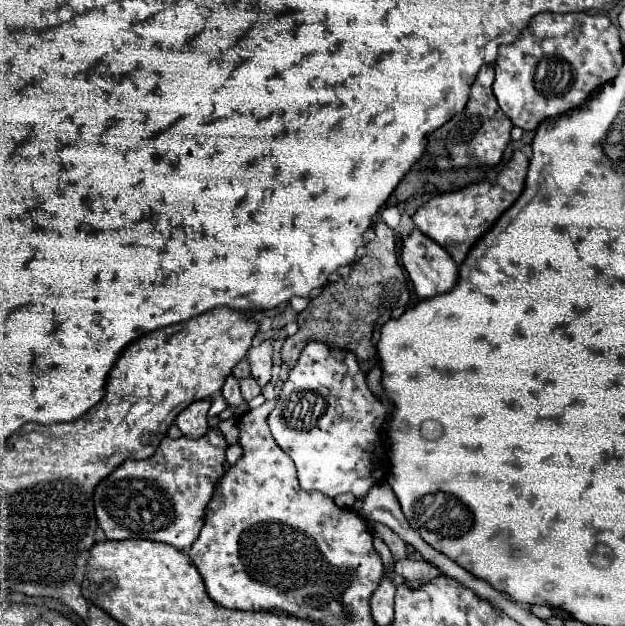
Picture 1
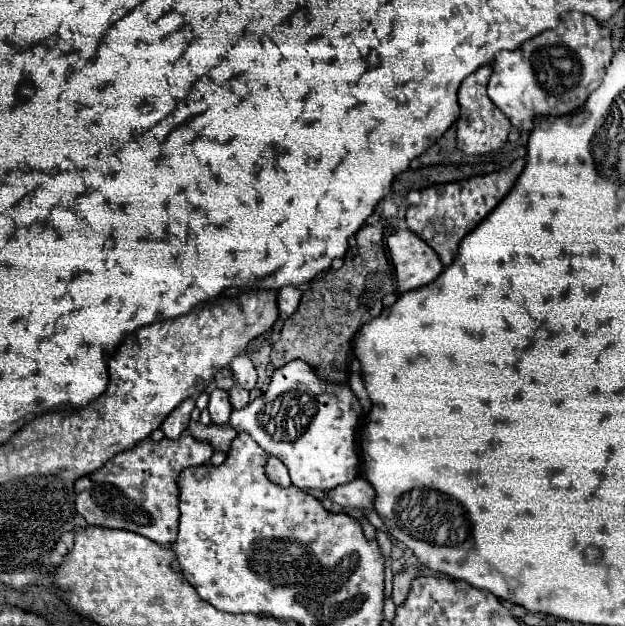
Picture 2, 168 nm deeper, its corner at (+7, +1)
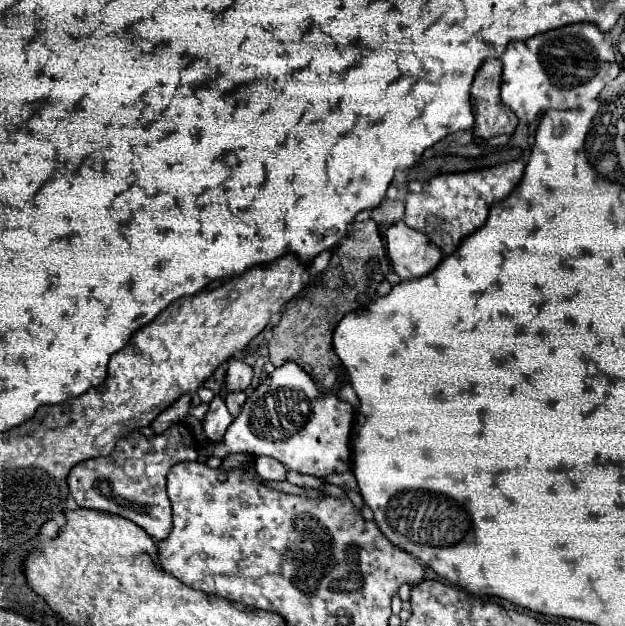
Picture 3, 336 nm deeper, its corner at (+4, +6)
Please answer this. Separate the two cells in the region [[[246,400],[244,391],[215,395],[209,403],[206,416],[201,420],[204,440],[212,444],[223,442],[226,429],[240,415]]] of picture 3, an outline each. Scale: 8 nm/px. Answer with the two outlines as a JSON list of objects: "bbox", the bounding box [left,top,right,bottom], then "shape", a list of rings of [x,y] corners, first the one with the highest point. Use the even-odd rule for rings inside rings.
[{"bbox":[224,391,247,419],"shape":[[[244,391],[239,393],[224,393],[224,403],[228,408],[228,413],[235,419],[240,415],[242,405],[247,400],[247,394]]]},{"bbox":[201,394,235,444],"shape":[[[224,394],[215,395],[209,406],[206,416],[201,420],[203,438],[212,444],[223,442],[226,429],[235,418],[228,413],[228,408],[224,403]]]}]

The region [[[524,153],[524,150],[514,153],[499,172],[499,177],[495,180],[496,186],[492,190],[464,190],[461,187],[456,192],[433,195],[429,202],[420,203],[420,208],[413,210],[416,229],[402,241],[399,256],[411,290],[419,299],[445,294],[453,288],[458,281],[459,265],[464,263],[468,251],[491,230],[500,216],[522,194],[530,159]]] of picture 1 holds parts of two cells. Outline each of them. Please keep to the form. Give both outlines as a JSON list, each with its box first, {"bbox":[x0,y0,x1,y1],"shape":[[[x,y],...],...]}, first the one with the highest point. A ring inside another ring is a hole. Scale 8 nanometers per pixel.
[{"bbox":[413,150,530,265],"shape":[[[524,150],[514,153],[499,172],[499,177],[495,180],[496,186],[492,190],[464,190],[464,187],[461,187],[455,190],[456,192],[438,193],[433,195],[429,202],[420,203],[420,208],[413,210],[416,229],[432,238],[436,244],[440,244],[456,265],[462,265],[468,251],[491,230],[500,216],[503,216],[522,194],[530,159],[530,156],[524,156],[524,153]]]},{"bbox":[399,229,459,299],"shape":[[[414,229],[402,241],[402,250],[399,253],[400,263],[408,277],[411,290],[419,299],[431,298],[437,294],[445,294],[453,288],[458,281],[459,265],[452,260],[448,252],[436,244],[432,238],[424,235],[420,230]]]}]

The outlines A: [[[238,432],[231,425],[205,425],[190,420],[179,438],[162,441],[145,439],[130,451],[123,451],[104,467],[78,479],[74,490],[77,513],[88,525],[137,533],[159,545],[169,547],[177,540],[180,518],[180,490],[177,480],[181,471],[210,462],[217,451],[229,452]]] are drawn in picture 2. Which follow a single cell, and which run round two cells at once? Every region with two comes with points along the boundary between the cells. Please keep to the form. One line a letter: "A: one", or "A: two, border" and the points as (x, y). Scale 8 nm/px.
A: two, border (187, 430), (195, 437), (206, 440), (216, 449)

